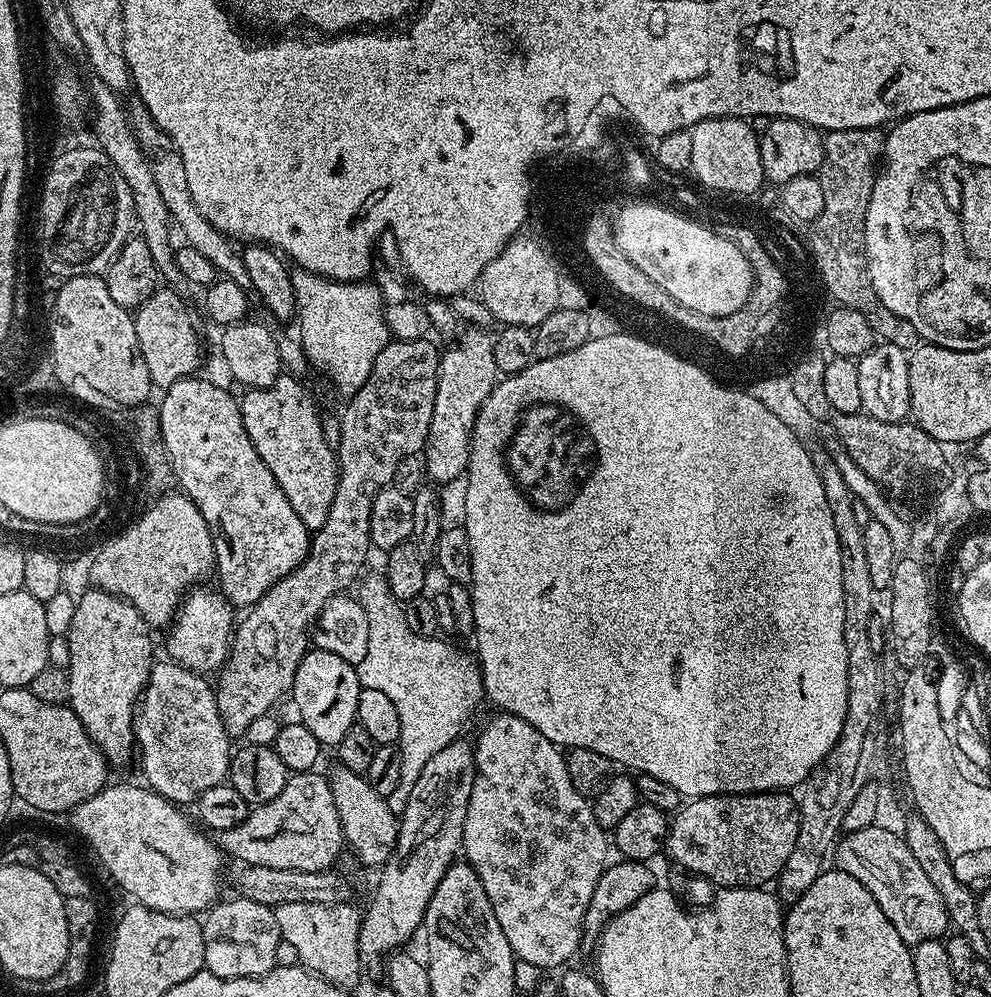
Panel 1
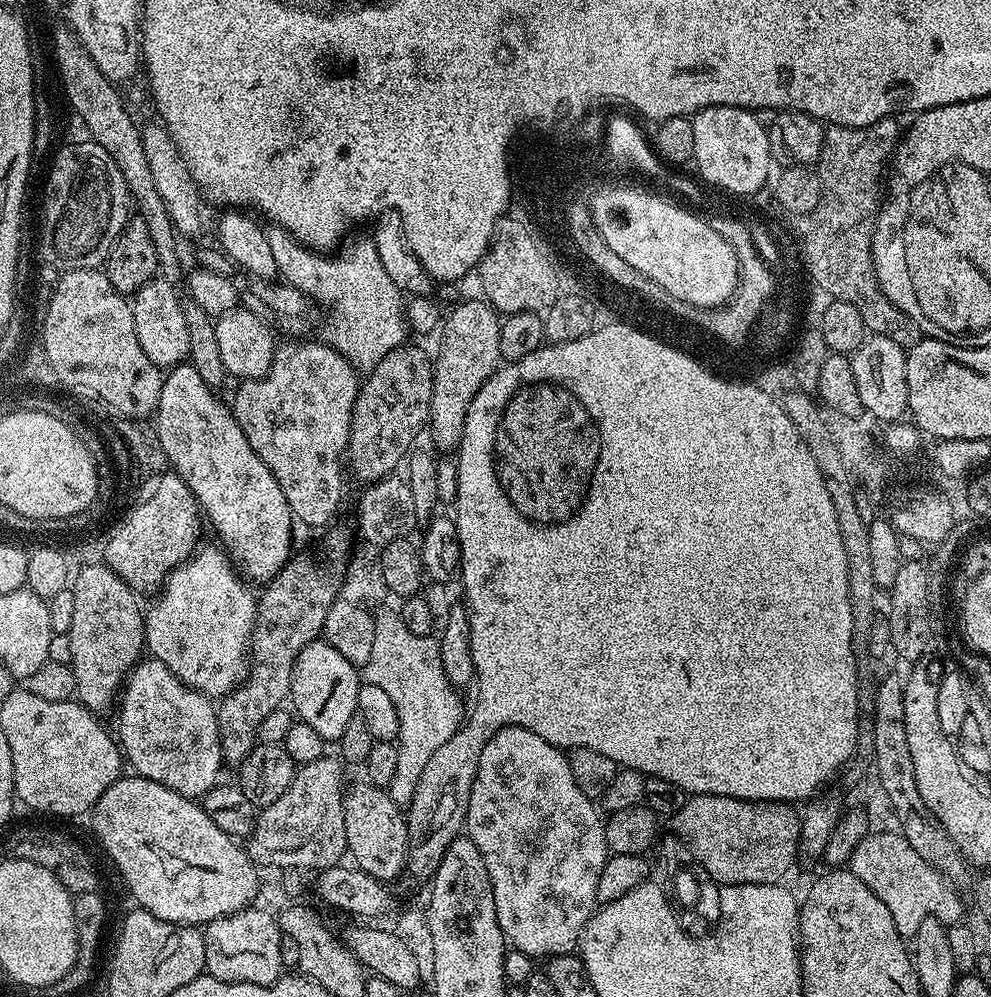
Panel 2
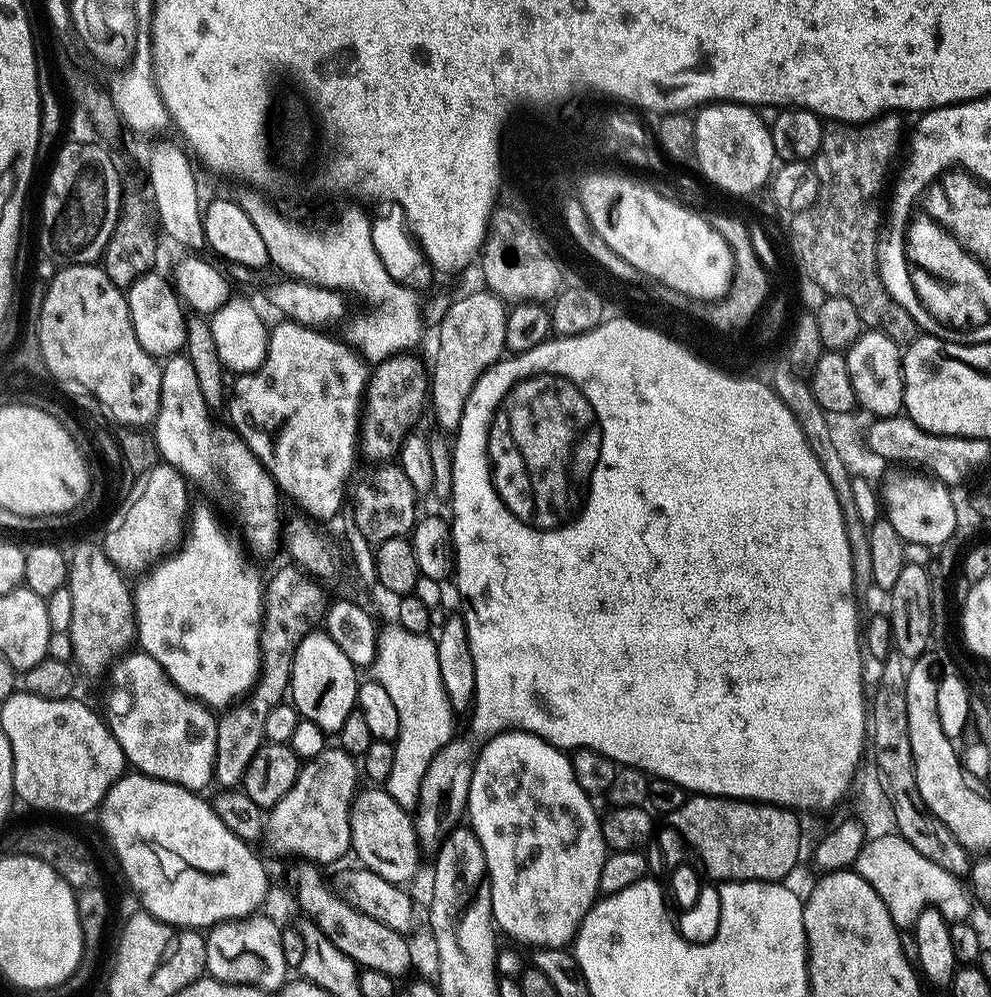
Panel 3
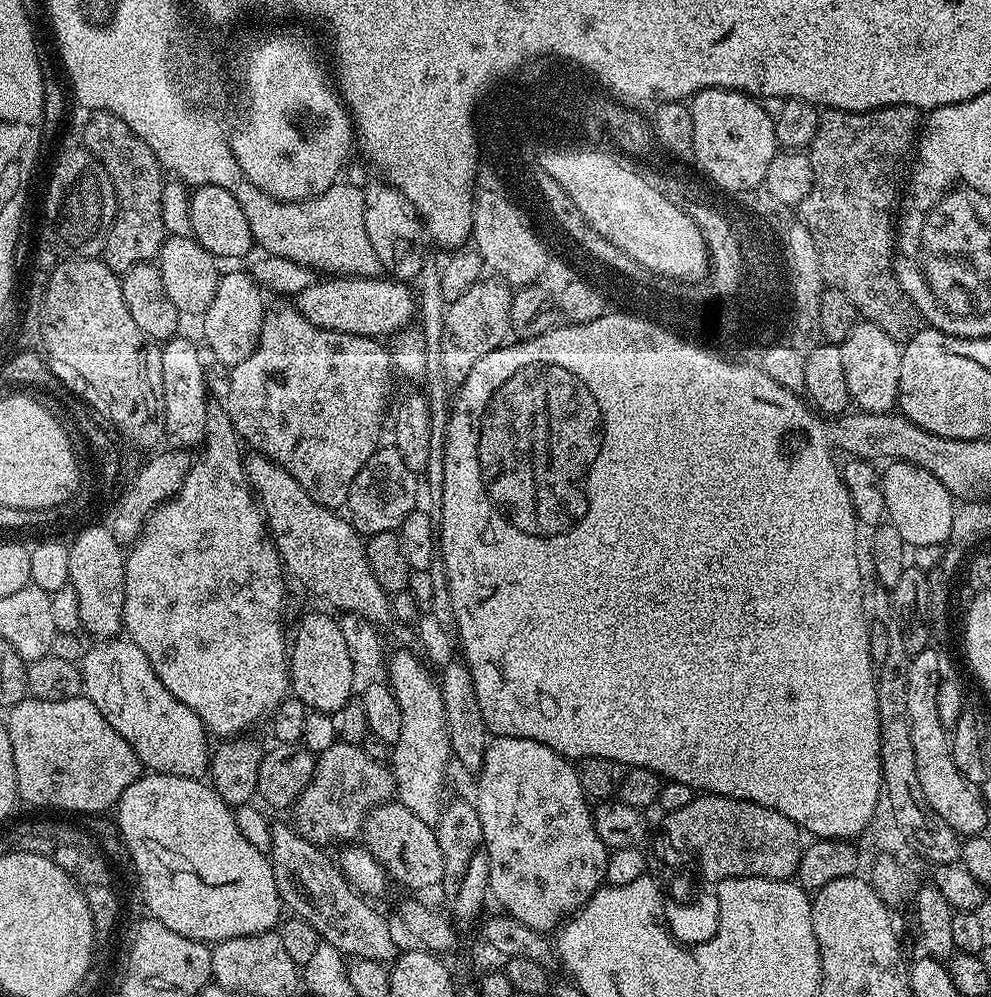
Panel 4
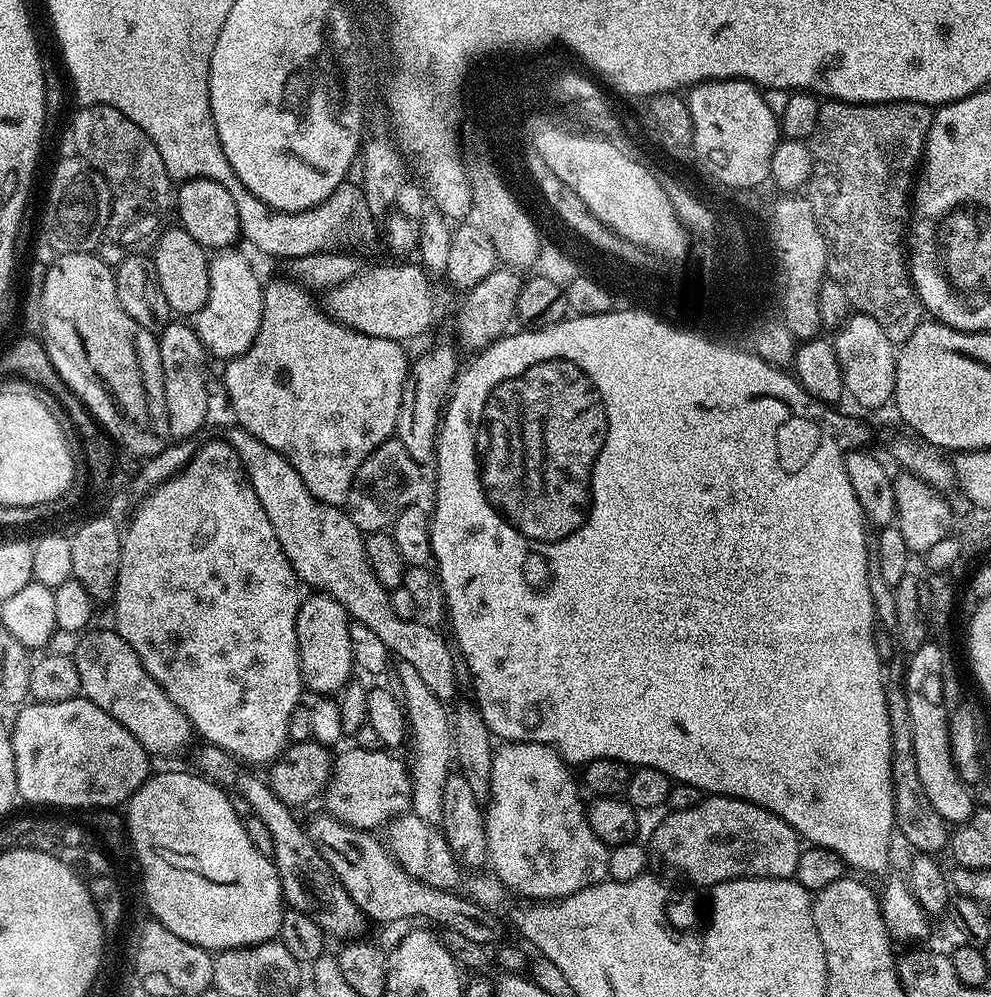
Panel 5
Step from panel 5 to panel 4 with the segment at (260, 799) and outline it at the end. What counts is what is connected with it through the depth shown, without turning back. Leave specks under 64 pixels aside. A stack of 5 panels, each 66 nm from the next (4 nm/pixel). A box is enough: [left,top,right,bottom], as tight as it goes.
[272,823,398,961]

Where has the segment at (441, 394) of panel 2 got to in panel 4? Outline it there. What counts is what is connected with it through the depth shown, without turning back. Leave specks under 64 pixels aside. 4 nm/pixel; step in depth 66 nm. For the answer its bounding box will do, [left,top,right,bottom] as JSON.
[438,278,513,386]

